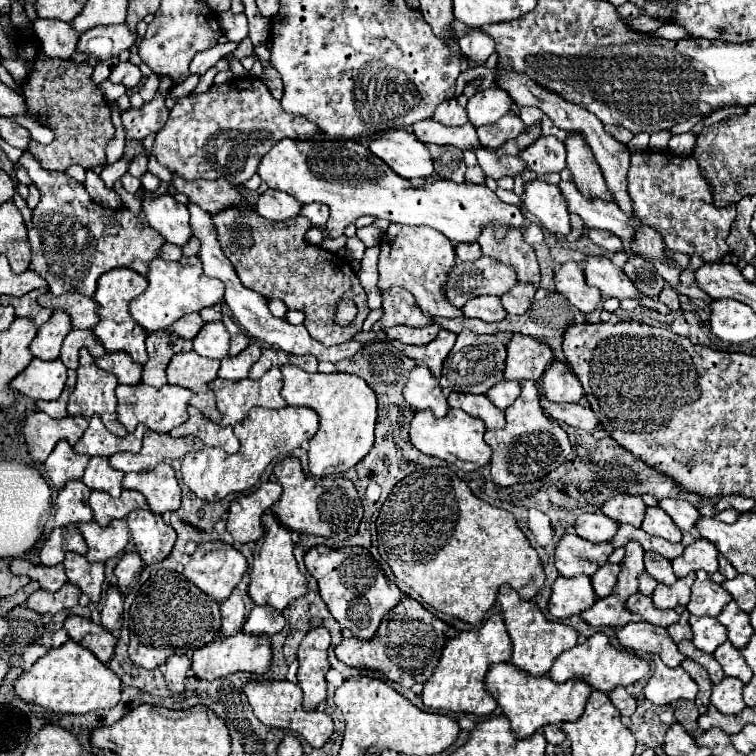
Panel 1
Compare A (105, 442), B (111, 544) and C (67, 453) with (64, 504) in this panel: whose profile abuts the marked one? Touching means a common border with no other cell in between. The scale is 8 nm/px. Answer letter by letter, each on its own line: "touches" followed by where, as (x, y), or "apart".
A: apart
B: touches (84, 521)
C: touches (69, 481)

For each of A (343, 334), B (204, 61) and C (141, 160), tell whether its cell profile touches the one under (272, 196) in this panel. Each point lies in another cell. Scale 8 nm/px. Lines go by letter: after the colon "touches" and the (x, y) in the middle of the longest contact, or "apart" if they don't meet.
A: touches (274, 221)
B: apart
C: apart

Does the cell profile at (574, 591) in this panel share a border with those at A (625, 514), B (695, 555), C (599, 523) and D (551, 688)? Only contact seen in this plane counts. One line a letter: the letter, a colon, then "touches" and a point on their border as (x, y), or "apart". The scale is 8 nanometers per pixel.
A: apart
B: apart
C: apart
D: apart

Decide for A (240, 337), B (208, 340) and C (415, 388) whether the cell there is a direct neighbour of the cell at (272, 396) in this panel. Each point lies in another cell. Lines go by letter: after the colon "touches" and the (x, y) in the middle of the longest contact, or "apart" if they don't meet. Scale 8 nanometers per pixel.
A: apart
B: apart
C: apart

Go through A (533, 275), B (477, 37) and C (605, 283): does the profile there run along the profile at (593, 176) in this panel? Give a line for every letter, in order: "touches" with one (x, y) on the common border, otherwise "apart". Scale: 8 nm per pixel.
A: apart
B: apart
C: apart

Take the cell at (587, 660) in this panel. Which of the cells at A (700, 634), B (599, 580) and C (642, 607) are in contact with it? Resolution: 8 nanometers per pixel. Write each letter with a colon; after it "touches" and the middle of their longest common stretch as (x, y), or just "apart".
A: apart
B: apart
C: apart

